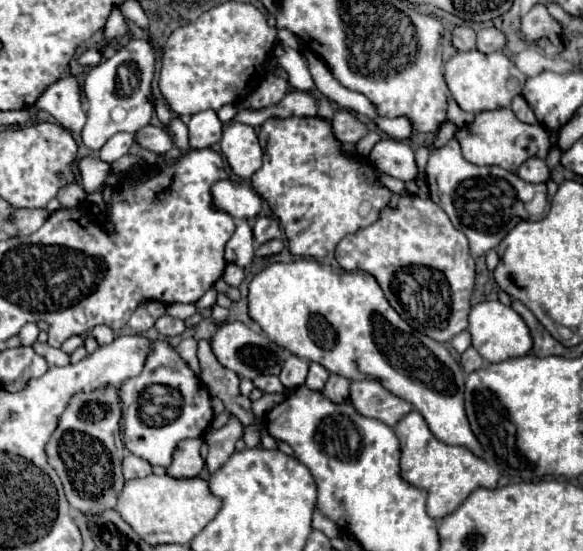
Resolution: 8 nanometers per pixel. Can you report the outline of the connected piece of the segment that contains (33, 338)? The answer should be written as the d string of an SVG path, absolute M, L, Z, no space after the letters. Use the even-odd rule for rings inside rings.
M25 324L19 332L19 338L21 338L21 344L25 346L31 346L33 342L37 342L37 334L39 334L39 328L35 324Z

